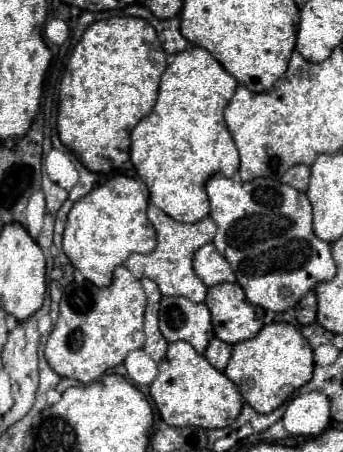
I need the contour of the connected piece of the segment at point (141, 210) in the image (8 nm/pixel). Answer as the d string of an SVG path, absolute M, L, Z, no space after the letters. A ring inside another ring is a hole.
M116 175L107 179L100 176L98 187L72 205L62 249L76 269L96 287L110 285L114 269L132 253L148 253L156 247L156 229L152 223L148 229L148 203L150 191L142 181L128 175Z

